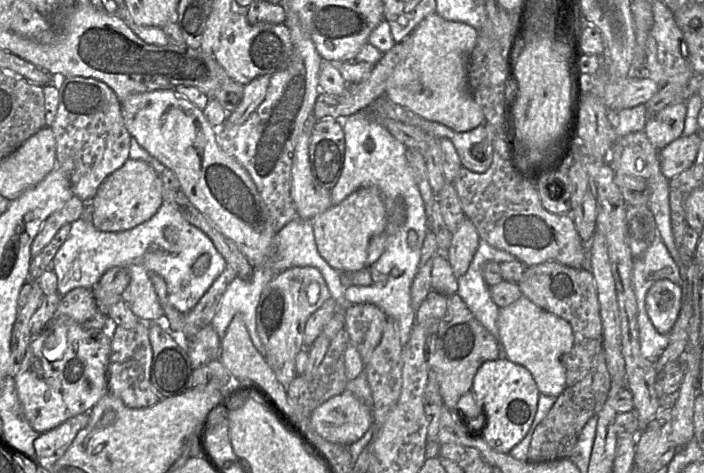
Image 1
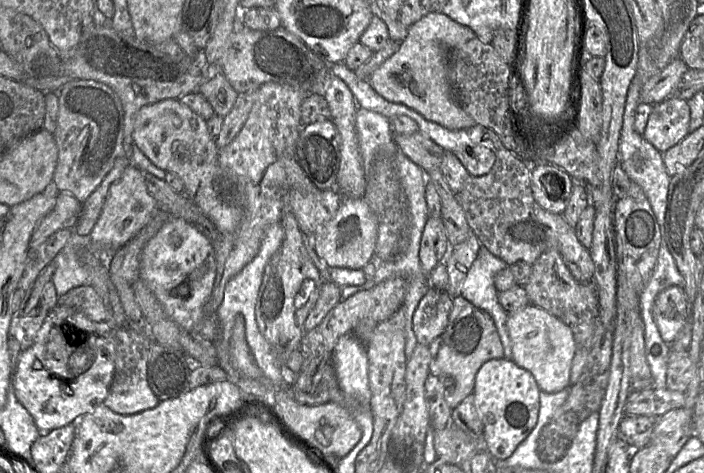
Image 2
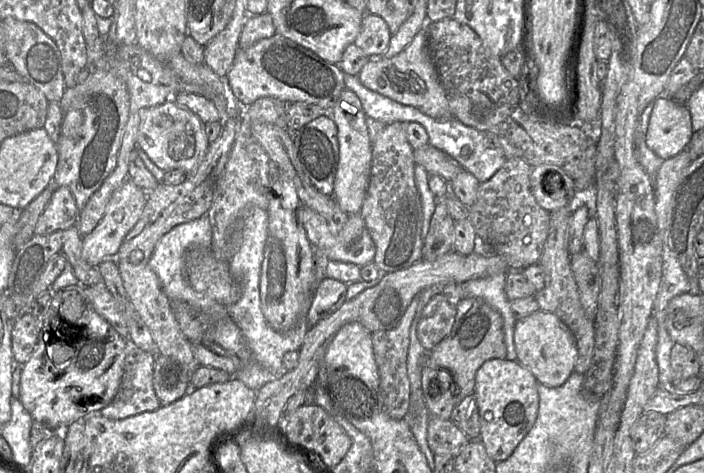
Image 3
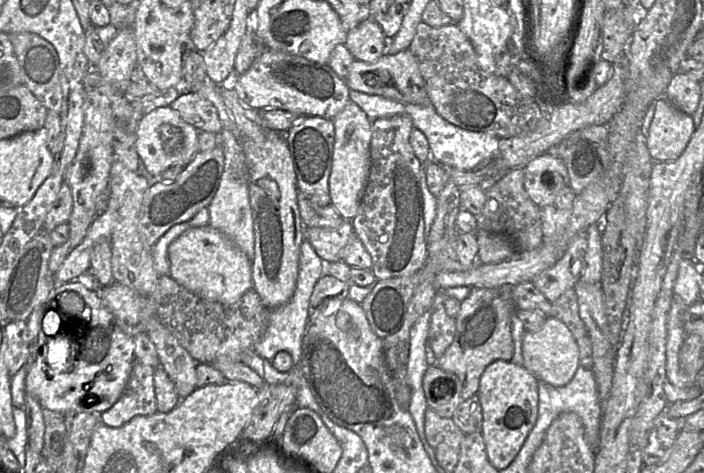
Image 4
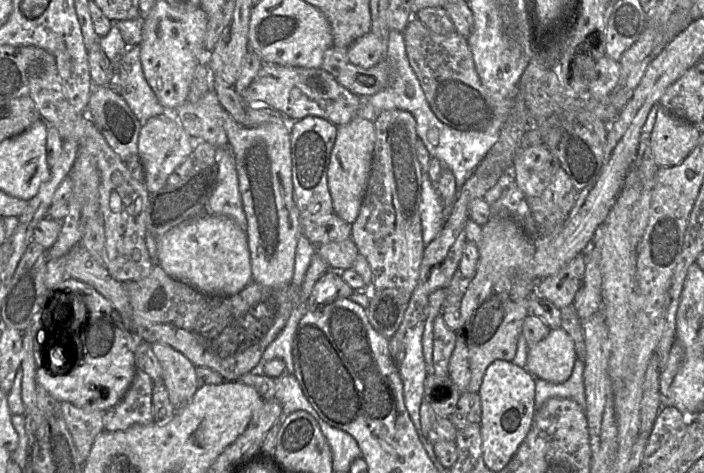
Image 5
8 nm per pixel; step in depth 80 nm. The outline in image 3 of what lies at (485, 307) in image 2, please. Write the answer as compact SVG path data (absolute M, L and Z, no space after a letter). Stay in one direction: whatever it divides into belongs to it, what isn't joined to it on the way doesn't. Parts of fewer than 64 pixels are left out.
M497 273L484 278L468 280L462 284L462 298L478 298L492 306L502 317L504 342L507 355L505 359L516 361L514 346L514 327L517 321L511 307L510 300L505 294L506 273Z

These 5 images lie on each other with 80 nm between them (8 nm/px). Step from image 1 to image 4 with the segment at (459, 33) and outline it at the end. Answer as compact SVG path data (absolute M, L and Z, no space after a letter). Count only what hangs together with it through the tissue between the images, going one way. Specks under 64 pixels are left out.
M409 49L399 51L393 55L382 55L373 63L355 59L349 68L345 82L350 89L366 94L380 95L406 104L430 104L418 62Z

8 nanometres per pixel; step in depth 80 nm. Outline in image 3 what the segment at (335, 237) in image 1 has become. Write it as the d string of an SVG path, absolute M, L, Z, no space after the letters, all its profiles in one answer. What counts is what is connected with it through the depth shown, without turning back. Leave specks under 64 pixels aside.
M359 213L348 216L335 245L327 252L326 258L352 263L360 268L373 263L375 244Z

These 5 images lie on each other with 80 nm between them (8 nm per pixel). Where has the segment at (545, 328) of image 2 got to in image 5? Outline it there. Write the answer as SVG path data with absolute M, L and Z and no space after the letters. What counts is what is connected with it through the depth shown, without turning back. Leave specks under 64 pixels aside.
M562 328L551 329L539 342L528 345L525 368L535 377L551 383L566 381L576 361L572 338Z

